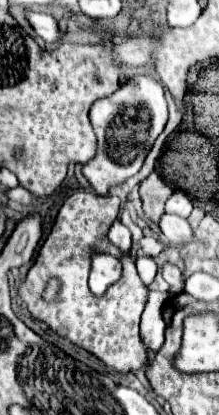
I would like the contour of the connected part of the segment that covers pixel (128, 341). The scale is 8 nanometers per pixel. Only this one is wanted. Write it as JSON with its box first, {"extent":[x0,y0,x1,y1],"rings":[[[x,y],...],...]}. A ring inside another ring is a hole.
{"extent":[18,193,148,371],"rings":[[[72,193],[58,211],[54,227],[44,245],[40,247],[36,263],[28,271],[26,281],[20,285],[18,293],[22,301],[28,305],[32,317],[44,321],[60,337],[66,337],[72,343],[94,353],[100,361],[114,367],[116,371],[132,371],[146,365],[146,347],[140,339],[138,325],[140,325],[140,315],[146,307],[148,287],[138,277],[132,261],[126,259],[122,279],[114,283],[104,293],[104,297],[94,297],[88,289],[92,253],[100,251],[100,253],[110,253],[114,257],[122,253],[122,251],[106,251],[106,247],[112,245],[106,239],[106,231],[118,217],[118,205],[120,205],[118,197],[96,193]],[[50,277],[60,279],[62,287],[58,299],[46,303],[42,299],[42,287],[48,283]]]}

